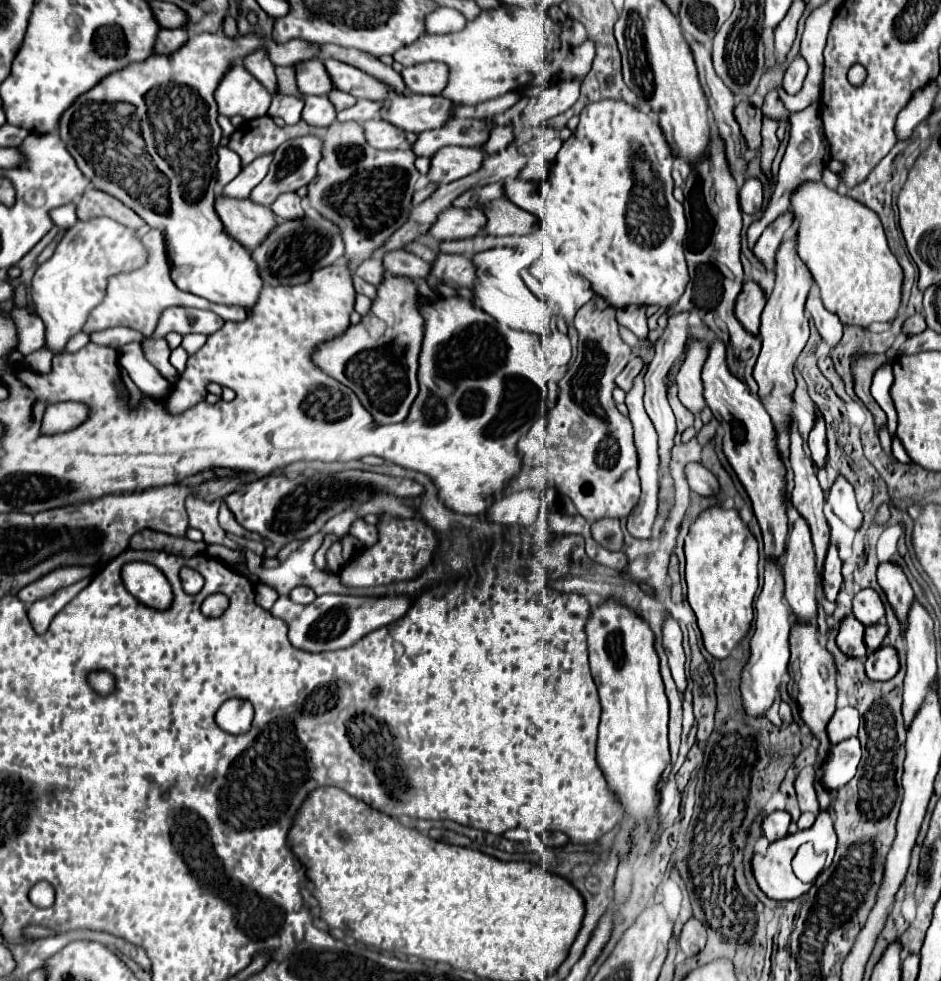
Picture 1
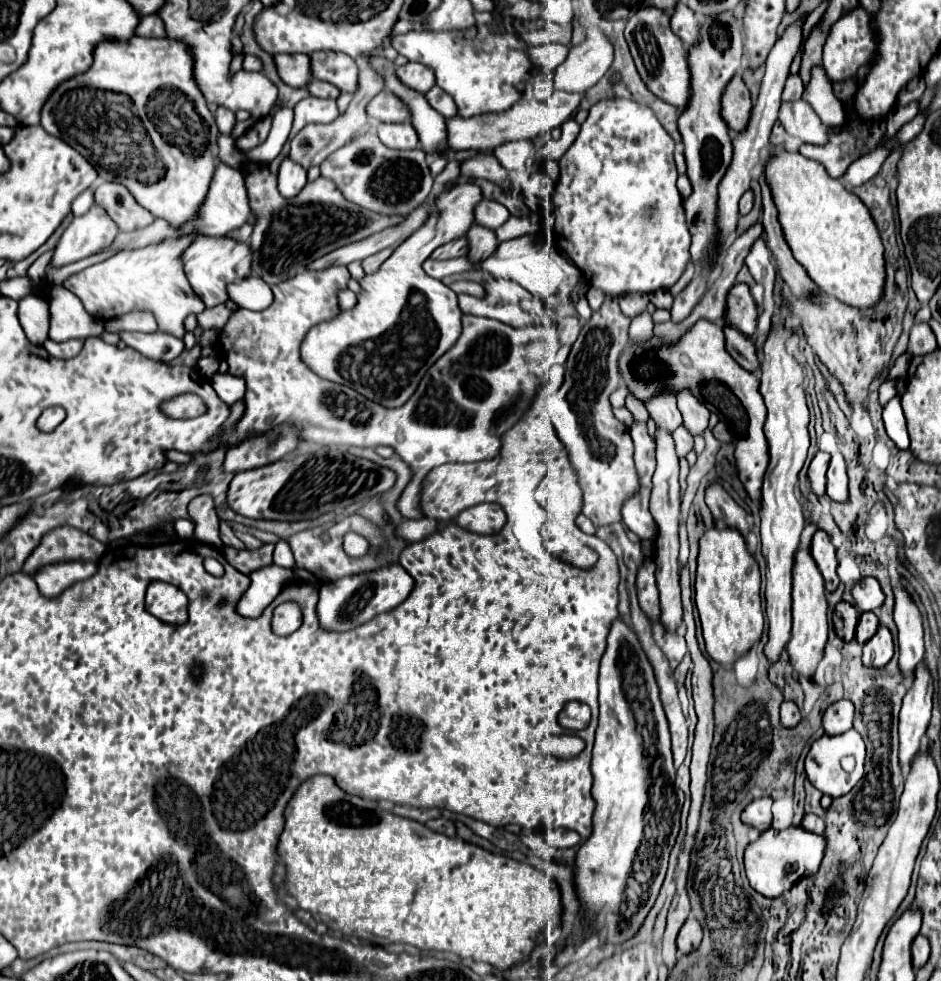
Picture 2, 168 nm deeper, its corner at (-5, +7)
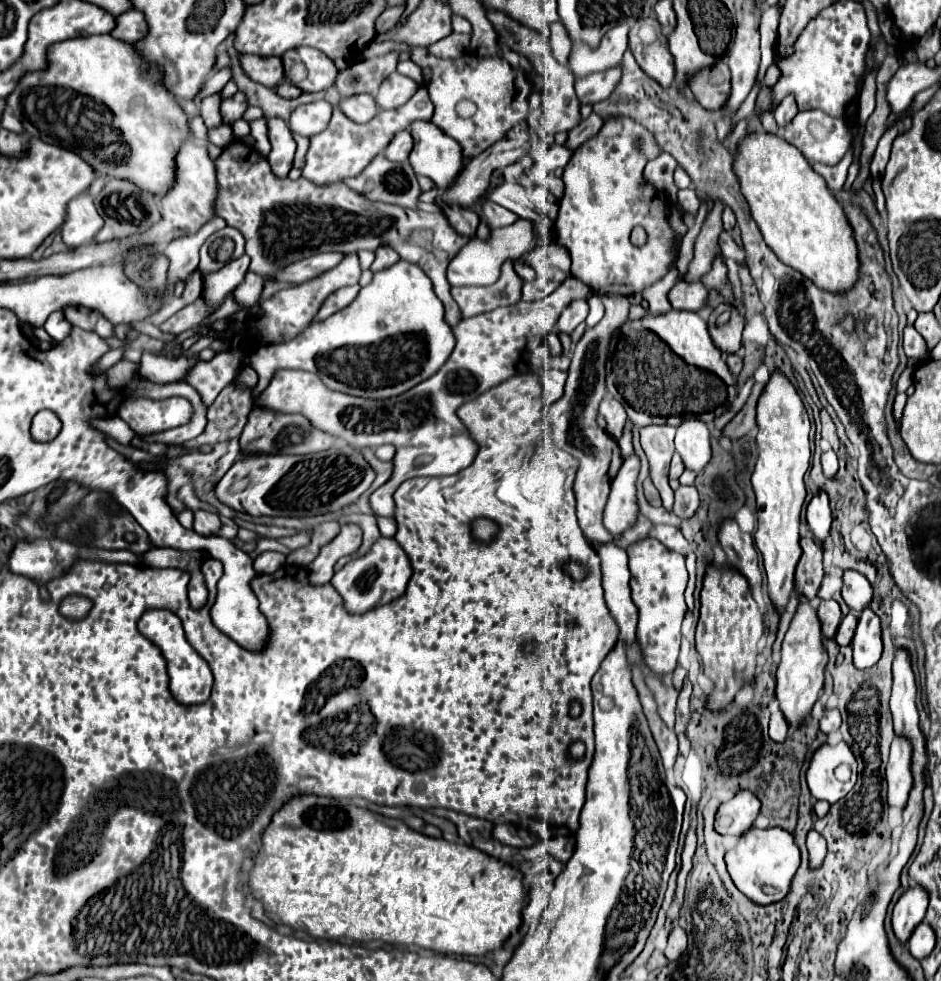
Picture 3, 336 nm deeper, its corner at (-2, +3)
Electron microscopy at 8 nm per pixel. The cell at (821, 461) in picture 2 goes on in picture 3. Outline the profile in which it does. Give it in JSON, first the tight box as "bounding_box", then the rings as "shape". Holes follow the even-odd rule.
{"bounding_box":[807,491,831,541],"shape":[[[817,491],[811,497],[807,505],[807,523],[819,541],[827,537],[831,527],[831,509],[829,509],[829,497],[825,491]]]}

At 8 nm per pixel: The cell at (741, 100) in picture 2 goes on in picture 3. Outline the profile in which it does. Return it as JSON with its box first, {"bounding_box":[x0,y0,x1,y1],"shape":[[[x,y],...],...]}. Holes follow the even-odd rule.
{"bounding_box":[689,61,731,111],"shape":[[[719,61],[711,69],[703,69],[689,83],[695,99],[707,111],[721,111],[731,93],[731,73],[725,61]]]}

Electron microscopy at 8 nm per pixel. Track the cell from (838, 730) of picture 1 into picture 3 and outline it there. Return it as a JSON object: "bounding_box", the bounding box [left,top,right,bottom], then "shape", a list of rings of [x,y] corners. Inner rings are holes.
{"bounding_box":[819,709,841,733],"shape":[[[825,709],[821,721],[819,721],[819,727],[823,733],[831,733],[831,731],[837,731],[841,727],[841,713],[839,709]]]}

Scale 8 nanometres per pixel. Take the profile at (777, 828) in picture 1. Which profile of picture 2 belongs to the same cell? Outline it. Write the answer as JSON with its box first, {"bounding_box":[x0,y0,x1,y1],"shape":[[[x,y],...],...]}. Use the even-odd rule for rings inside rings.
{"bounding_box":[740,797,772,831],"shape":[[[770,797],[754,799],[754,801],[750,801],[750,803],[744,807],[740,819],[742,819],[742,823],[752,825],[752,827],[758,829],[758,831],[764,831],[764,829],[768,829],[770,823],[772,823],[772,811],[770,811],[770,807],[772,807],[772,799],[770,799]]]}

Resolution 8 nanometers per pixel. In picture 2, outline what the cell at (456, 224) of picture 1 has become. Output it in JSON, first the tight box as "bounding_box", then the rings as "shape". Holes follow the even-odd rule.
{"bounding_box":[474,199,510,231],"shape":[[[482,199],[474,211],[474,221],[492,231],[496,231],[500,225],[504,225],[508,221],[508,217],[510,217],[510,213],[504,205],[500,205],[496,201],[488,201],[488,199]]]}

